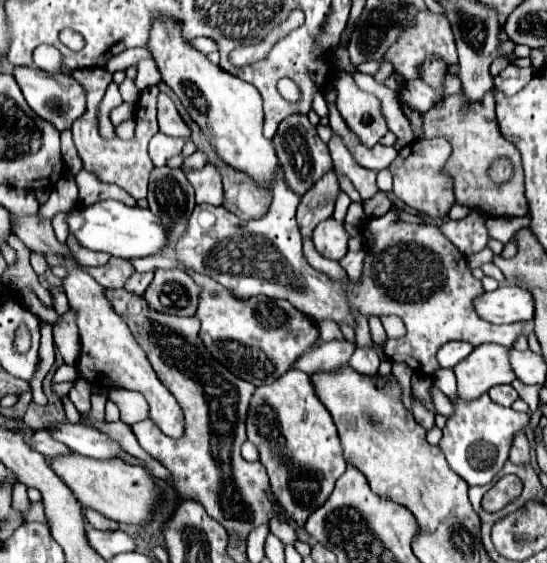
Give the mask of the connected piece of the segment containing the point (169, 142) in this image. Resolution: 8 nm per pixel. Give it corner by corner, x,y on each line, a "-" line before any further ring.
158,133
150,139
150,145
148,145
148,153
154,161
156,167
162,167
166,165
166,161
174,155
180,155
182,147
184,147
184,139
176,139
176,137
166,137
164,133

